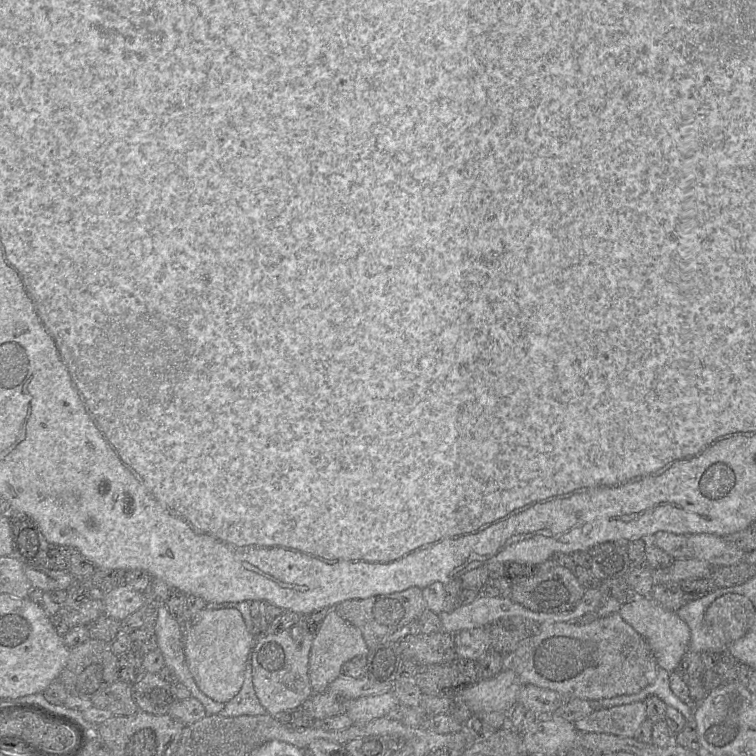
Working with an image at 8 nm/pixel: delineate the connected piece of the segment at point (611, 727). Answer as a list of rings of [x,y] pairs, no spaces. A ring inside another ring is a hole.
[[[645,702],[601,708],[573,724],[580,733],[604,733],[634,738],[640,725],[647,719]]]

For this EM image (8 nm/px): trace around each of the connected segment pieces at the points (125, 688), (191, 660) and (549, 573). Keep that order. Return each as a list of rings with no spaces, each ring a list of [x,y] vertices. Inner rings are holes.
[[[115,681],[92,700],[93,706],[106,710],[113,716],[132,715],[139,711],[132,697],[132,684]]]
[[[205,608],[191,615],[189,623],[184,623],[183,651],[189,672],[203,694],[223,704],[238,694],[255,638],[235,608]]]
[[[548,559],[536,566],[531,574],[512,579],[510,598],[532,611],[567,613],[579,605],[585,592],[586,588],[581,585],[573,570]]]

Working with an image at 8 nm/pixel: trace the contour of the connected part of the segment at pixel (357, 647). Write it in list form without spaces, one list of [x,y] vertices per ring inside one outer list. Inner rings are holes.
[[[335,609],[328,610],[319,630],[315,633],[309,654],[309,680],[313,694],[327,691],[329,685],[341,675],[342,666],[357,656],[366,656],[369,649],[360,630],[344,619]]]

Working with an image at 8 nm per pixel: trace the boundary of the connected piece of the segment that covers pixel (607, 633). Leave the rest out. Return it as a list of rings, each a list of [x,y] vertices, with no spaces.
[[[618,612],[590,622],[543,622],[536,634],[520,643],[507,667],[517,674],[522,685],[531,684],[567,698],[591,701],[635,694],[655,681],[659,669],[646,640]]]

